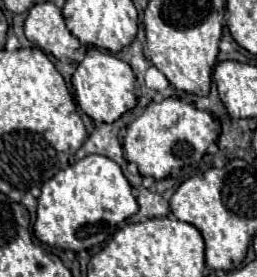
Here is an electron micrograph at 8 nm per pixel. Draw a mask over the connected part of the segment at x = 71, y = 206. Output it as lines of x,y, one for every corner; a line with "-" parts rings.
90,154
60,170
42,186
34,236
48,246
78,252
106,242
116,228
136,212
138,202
132,196
132,186
124,178
120,166
106,156

